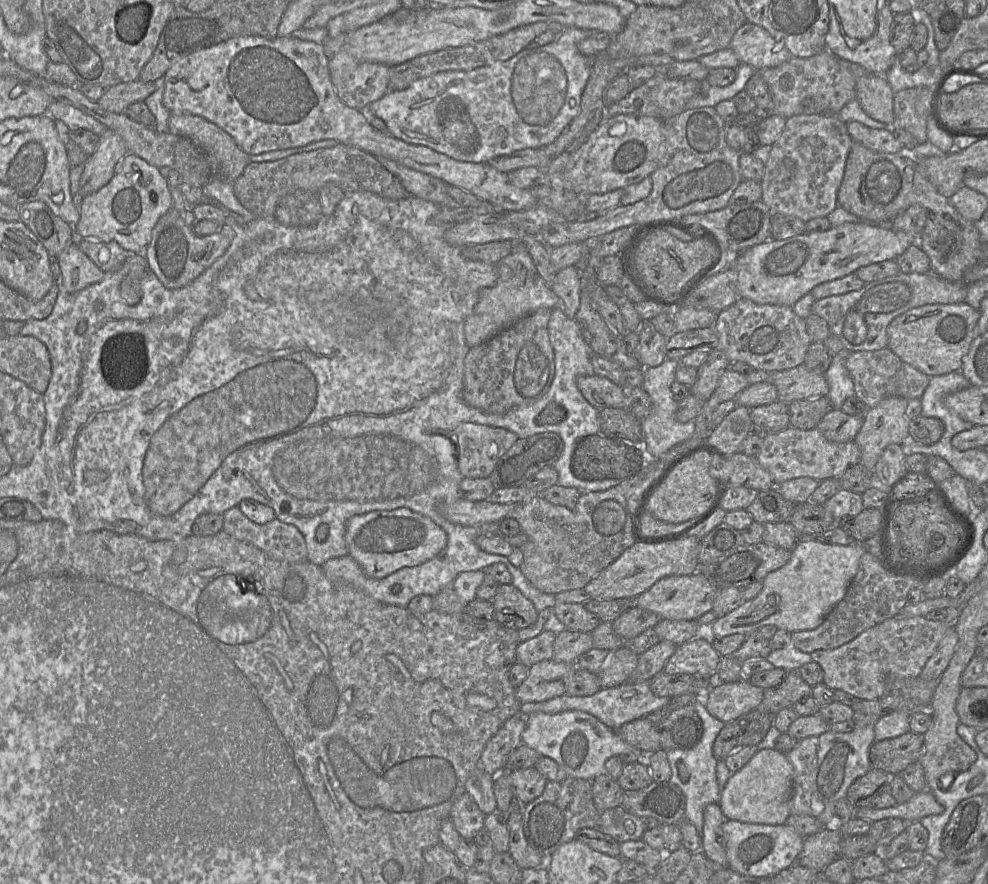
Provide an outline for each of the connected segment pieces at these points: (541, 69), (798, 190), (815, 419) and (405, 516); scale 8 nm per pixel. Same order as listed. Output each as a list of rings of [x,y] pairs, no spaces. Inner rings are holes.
[[[568,27],[566,28],[560,35],[558,35],[557,39],[547,45],[544,46],[539,46],[539,47],[526,47],[525,49],[523,49],[522,51],[520,51],[518,54],[516,54],[515,56],[513,56],[512,58],[510,58],[509,60],[506,61],[496,61],[492,64],[486,65],[486,66],[482,66],[470,71],[445,71],[445,72],[439,72],[436,73],[434,75],[425,77],[425,78],[421,78],[418,79],[416,81],[414,81],[408,88],[404,89],[404,90],[400,90],[400,91],[388,91],[385,95],[383,95],[379,100],[372,102],[369,106],[368,106],[368,110],[369,112],[373,115],[376,116],[380,119],[382,119],[388,128],[388,132],[396,137],[399,138],[407,143],[410,144],[417,144],[417,145],[423,145],[423,146],[427,146],[432,148],[433,150],[440,152],[442,154],[446,154],[447,156],[458,160],[458,161],[463,161],[463,162],[473,162],[473,163],[486,163],[488,162],[490,159],[493,159],[495,157],[498,156],[502,156],[502,155],[508,155],[511,154],[515,151],[518,150],[522,150],[522,149],[526,149],[526,148],[539,148],[539,147],[544,147],[550,143],[552,143],[563,131],[563,129],[565,128],[565,126],[575,117],[578,115],[578,113],[580,112],[580,104],[581,104],[581,96],[583,93],[583,90],[586,86],[587,80],[590,76],[591,73],[591,58],[592,57],[586,57],[584,55],[582,55],[577,47],[577,44],[585,39],[586,37],[590,36],[592,34],[592,32],[597,32],[597,31],[592,31],[592,30],[584,30],[584,29],[580,29],[580,28],[575,28],[575,27]]]
[[[800,114],[788,118],[783,132],[772,145],[761,180],[762,201],[771,215],[782,213],[805,223],[814,218],[827,217],[838,206],[837,194],[852,142],[846,123],[838,115]]]
[[[828,396],[805,400],[794,400],[788,404],[790,426],[801,430],[811,430],[817,427],[823,417],[833,410]]]
[[[398,508],[389,511],[372,511],[352,516],[346,523],[345,540],[350,555],[371,578],[381,579],[404,567],[418,566],[439,554],[447,544],[447,534],[430,518],[411,511]]]

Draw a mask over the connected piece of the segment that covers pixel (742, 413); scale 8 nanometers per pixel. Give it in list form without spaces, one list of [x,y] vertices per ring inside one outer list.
[[[737,406],[710,433],[706,445],[715,452],[729,456],[740,451],[743,440],[753,433],[750,408]]]

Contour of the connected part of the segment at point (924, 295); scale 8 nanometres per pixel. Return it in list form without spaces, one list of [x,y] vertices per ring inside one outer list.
[[[932,272],[903,273],[866,283],[860,290],[829,296],[815,301],[811,314],[828,323],[830,334],[835,335],[848,351],[876,351],[888,345],[887,327],[896,317],[910,309],[927,304],[957,304],[965,302],[967,285],[951,282]]]

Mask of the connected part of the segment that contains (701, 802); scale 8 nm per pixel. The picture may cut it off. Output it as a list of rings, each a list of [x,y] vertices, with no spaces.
[[[704,699],[696,700],[692,705],[703,724],[701,740],[692,748],[684,750],[667,750],[667,757],[671,767],[670,782],[677,785],[685,795],[685,820],[690,821],[702,838],[704,824],[703,811],[710,803],[719,803],[720,787],[717,781],[717,759],[713,754],[713,744],[725,723],[710,715],[704,705]]]

